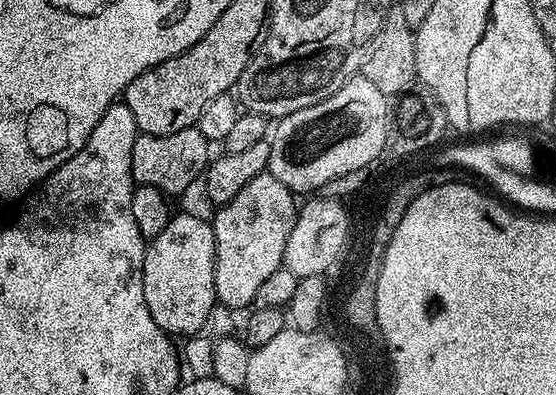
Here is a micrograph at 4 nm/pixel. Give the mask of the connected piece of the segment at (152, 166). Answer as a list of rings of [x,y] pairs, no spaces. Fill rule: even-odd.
[[[198,127],[176,130],[176,134],[163,136],[138,135],[136,146],[132,146],[132,170],[138,184],[156,186],[161,192],[173,194],[190,188],[199,183],[200,177],[206,171],[206,165],[212,159],[211,141],[200,134]]]

